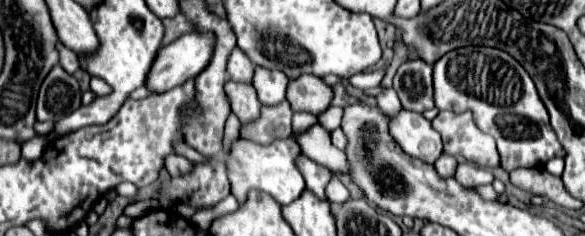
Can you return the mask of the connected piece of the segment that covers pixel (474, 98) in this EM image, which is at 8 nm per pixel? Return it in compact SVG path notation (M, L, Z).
M463 46L447 52L433 64L433 82L435 82L435 106L439 110L453 112L473 112L473 120L477 126L491 134L497 142L497 150L501 152L501 166L511 172L515 168L539 168L553 156L563 156L563 148L549 124L549 114L545 104L541 102L537 88L527 74L527 70L507 52L487 46Z

